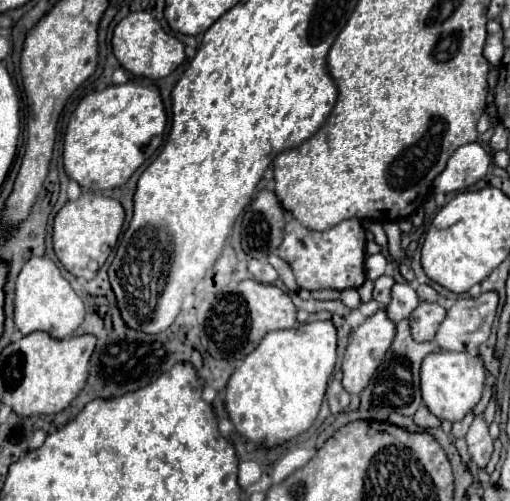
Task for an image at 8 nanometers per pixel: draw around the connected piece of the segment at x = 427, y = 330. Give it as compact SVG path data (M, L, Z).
M421 302L419 308L413 312L413 318L409 318L411 336L417 342L429 342L435 338L435 332L443 320L445 320L445 310L439 304Z

